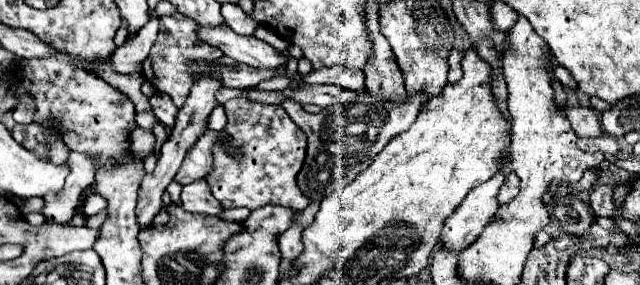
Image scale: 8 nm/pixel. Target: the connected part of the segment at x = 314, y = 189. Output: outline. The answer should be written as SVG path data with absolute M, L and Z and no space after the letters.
M361 93L345 105L331 105L311 115L297 107L293 101L285 101L283 109L309 139L307 157L297 175L297 185L303 195L309 197L309 201L321 201L329 193L349 185L361 171L365 171L373 163L373 157L393 137L413 125L415 117L419 115L419 105L421 97L407 97L401 103L393 103L371 93Z

